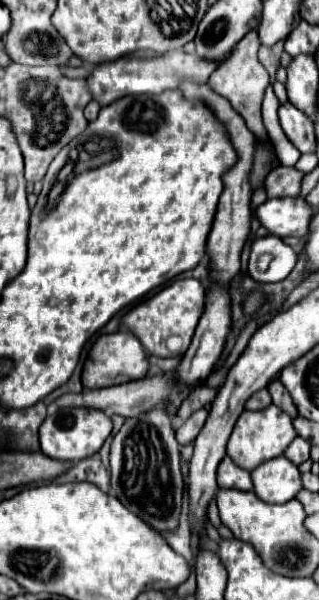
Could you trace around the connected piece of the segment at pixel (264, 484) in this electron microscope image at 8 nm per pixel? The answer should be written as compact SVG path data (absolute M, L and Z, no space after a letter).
M286 456L272 458L252 470L254 492L264 502L284 504L302 490L300 470Z

